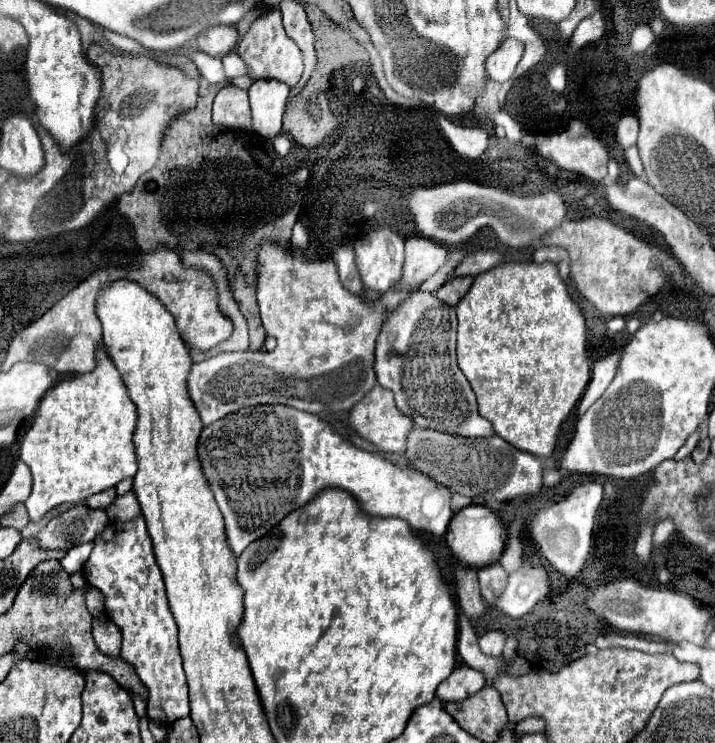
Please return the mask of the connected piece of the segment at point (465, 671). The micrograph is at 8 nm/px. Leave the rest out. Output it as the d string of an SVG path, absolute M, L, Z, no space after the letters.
M461 665L457 667L439 687L437 687L437 697L441 703L451 703L451 701L465 701L477 691L485 687L485 677L483 673Z

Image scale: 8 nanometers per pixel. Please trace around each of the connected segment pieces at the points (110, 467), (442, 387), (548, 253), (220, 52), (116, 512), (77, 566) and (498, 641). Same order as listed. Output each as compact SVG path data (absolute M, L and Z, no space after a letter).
M105 351L97 353L97 367L83 375L73 375L57 383L43 397L35 421L27 435L23 437L23 449L19 447L19 457L33 473L33 491L25 501L29 511L29 519L39 523L53 507L63 503L85 503L91 495L101 493L105 489L115 487L119 481L133 477L137 473L135 453L133 453L133 429L135 429L137 413L135 405L127 397L127 389L117 373L117 369L107 359Z
M413 293L397 311L389 315L385 321L381 335L377 339L375 347L375 373L377 383L385 389L391 389L395 393L395 403L399 411L415 421L421 429L433 429L449 435L461 435L471 439L491 437L495 435L491 421L479 415L475 393L469 385L469 381L463 377L459 365L457 365L457 317L455 307L445 305L431 293Z
M541 247L541 249L535 249L533 261L537 261L537 263L543 263L543 261L557 263L561 277L563 279L569 277L569 253L565 249L561 249L561 247Z
M233 25L211 27L203 35L199 35L197 45L203 53L223 59L237 45L237 27L233 27Z
M129 491L127 495L117 497L115 505L111 505L111 509L107 509L107 515L109 515L109 519L113 517L117 521L133 521L135 517L139 517L141 507L139 507L139 501L137 501L135 493Z
M83 543L83 545L77 545L77 547L71 547L67 551L67 557L61 559L61 567L67 571L67 573L77 573L83 569L87 557L91 555L93 551L93 543Z
M487 631L485 635L479 637L479 647L485 655L491 655L491 657L499 657L503 653L503 647L505 647L505 635L501 631Z

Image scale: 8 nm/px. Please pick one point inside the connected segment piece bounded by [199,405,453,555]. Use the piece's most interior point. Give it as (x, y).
(263, 462)

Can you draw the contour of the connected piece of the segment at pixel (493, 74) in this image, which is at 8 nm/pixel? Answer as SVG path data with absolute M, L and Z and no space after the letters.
M505 39L503 45L497 49L495 55L491 55L487 59L487 73L489 73L489 79L497 81L497 83L503 83L503 81L509 81L523 57L523 43L517 41L517 39Z

